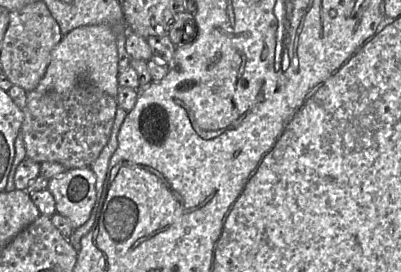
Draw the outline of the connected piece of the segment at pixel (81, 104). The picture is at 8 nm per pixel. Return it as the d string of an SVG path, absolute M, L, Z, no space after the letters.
M85 82L68 93L28 92L21 126L26 157L39 164L57 162L66 169L90 167L108 143L117 107L116 97Z

